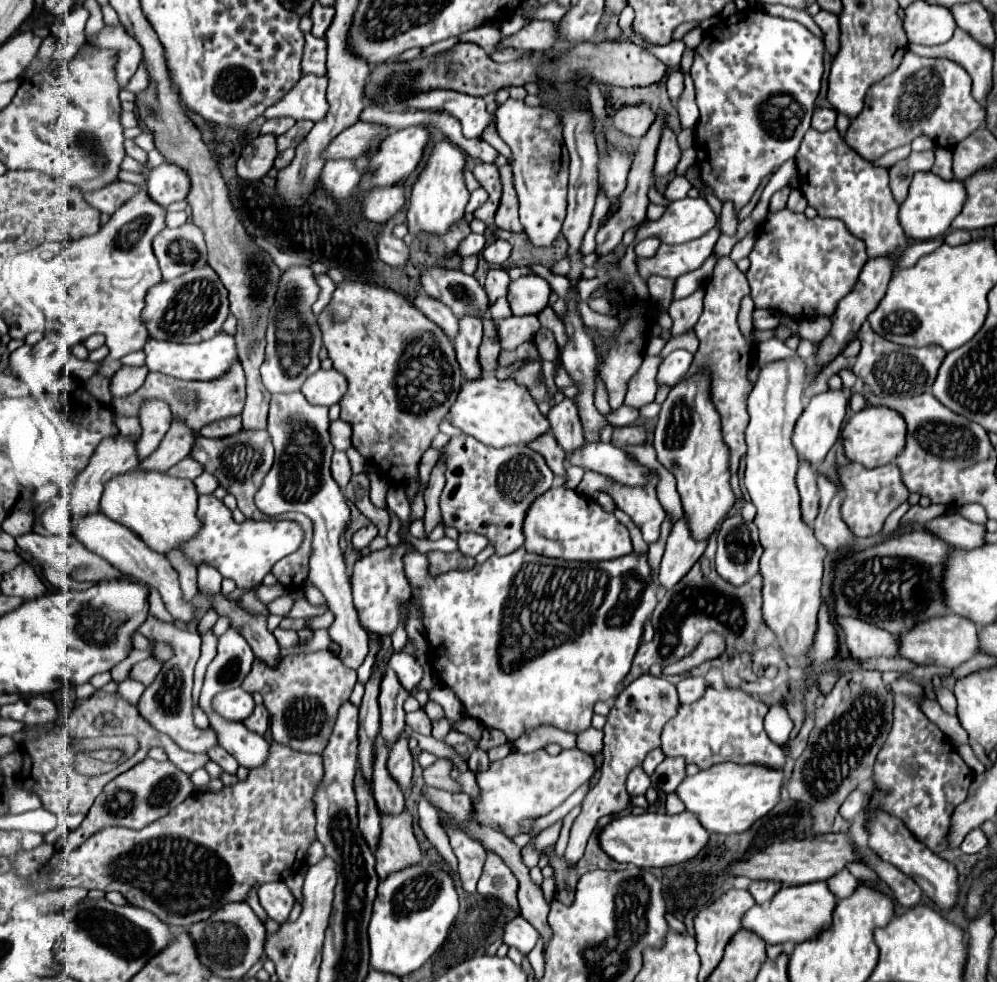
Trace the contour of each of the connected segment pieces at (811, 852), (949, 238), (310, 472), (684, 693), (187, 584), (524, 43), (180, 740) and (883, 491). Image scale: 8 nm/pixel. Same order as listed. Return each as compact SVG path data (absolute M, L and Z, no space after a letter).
M822 834L806 840L788 840L772 844L766 850L754 854L750 860L732 864L730 872L736 876L746 876L750 880L776 880L784 886L800 886L818 880L828 880L838 898L848 898L854 894L856 886L860 886L860 880L854 878L848 870L844 870L850 862L862 862L856 854L854 842L846 834Z
M966 230L948 232L948 234L946 234L946 238L944 238L944 242L946 242L946 244L950 244L950 246L960 246L960 244L970 242L970 240L972 240L972 238L970 238L970 232L966 232Z
M300 392L272 394L268 432L276 448L276 460L272 470L264 478L264 484L256 492L256 506L266 516L278 516L278 514L284 514L286 510L294 510L294 512L306 514L314 522L308 578L326 596L328 608L336 616L328 632L330 632L330 638L336 644L340 644L338 658L344 662L344 666L356 670L368 656L368 632L360 626L358 612L352 604L352 592L350 592L344 556L339 545L343 528L350 518L350 507L342 490L330 476L330 460L332 460L334 448L328 440L328 426L330 426L328 408L318 408L308 404Z
M686 676L682 678L676 688L678 688L678 698L680 704L692 704L694 700L698 700L702 696L702 692L706 690L706 680L698 678L698 676Z
M181 550L166 554L173 568L179 574L180 587L185 601L190 601L198 593L197 568L186 558Z
M532 20L520 32L512 36L504 36L498 42L498 48L500 50L518 48L518 50L530 50L530 52L544 52L544 50L550 50L554 42L556 42L556 22Z
M150 616L138 632L144 634L148 640L166 642L168 646L172 646L172 652L174 652L174 656L168 662L164 662L156 680L144 690L144 694L138 702L140 716L148 724L152 724L158 732L170 736L180 748L184 748L188 752L206 752L208 748L216 746L218 742L216 742L214 732L202 732L192 722L192 688L194 669L200 658L200 636L196 632L176 628L174 624L164 624L164 622L156 620L154 616Z
M848 462L838 466L838 480L842 486L842 520L860 538L876 536L882 530L884 520L910 496L910 490L906 488L906 484L902 484L902 472L896 464L864 468L862 464Z

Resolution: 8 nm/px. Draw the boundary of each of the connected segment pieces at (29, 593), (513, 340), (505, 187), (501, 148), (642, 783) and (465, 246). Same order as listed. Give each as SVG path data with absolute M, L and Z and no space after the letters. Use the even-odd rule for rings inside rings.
M24 562L22 568L14 568L14 572L4 574L2 594L4 596L20 596L22 600L34 600L34 598L40 598L46 594L46 586L36 576L32 566Z
M510 316L504 320L492 320L498 332L498 342L504 350L514 350L518 344L534 338L540 330L540 322L536 316Z
M500 166L500 182L502 182L502 200L498 206L498 212L494 216L494 222L498 228L502 230L510 230L510 232L520 232L522 224L518 220L518 196L514 192L512 186L512 178L510 178L510 166Z
M494 122L484 130L481 138L493 146L500 154L504 155L508 163L510 163L512 152L509 146L498 136Z
M636 766L628 774L628 794L644 794L650 788L650 778L642 770L642 766Z
M468 234L462 242L460 242L460 246L458 246L458 254L460 256L470 256L470 254L480 254L482 250L484 250L484 244L486 244L486 240L484 240L484 236L482 234Z

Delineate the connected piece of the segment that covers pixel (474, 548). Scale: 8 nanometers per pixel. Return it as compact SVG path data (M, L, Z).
M462 532L458 536L458 544L460 544L460 552L464 556L472 556L474 558L488 544L488 540L484 536L474 534L474 532Z

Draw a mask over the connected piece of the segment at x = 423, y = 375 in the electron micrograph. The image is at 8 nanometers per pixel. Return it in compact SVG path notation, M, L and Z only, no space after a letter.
M358 280L336 284L330 304L318 316L318 328L334 368L348 380L348 392L340 400L340 418L352 426L352 446L392 484L406 484L410 478L418 478L418 462L438 434L438 426L462 384L462 370L452 340L402 294Z

